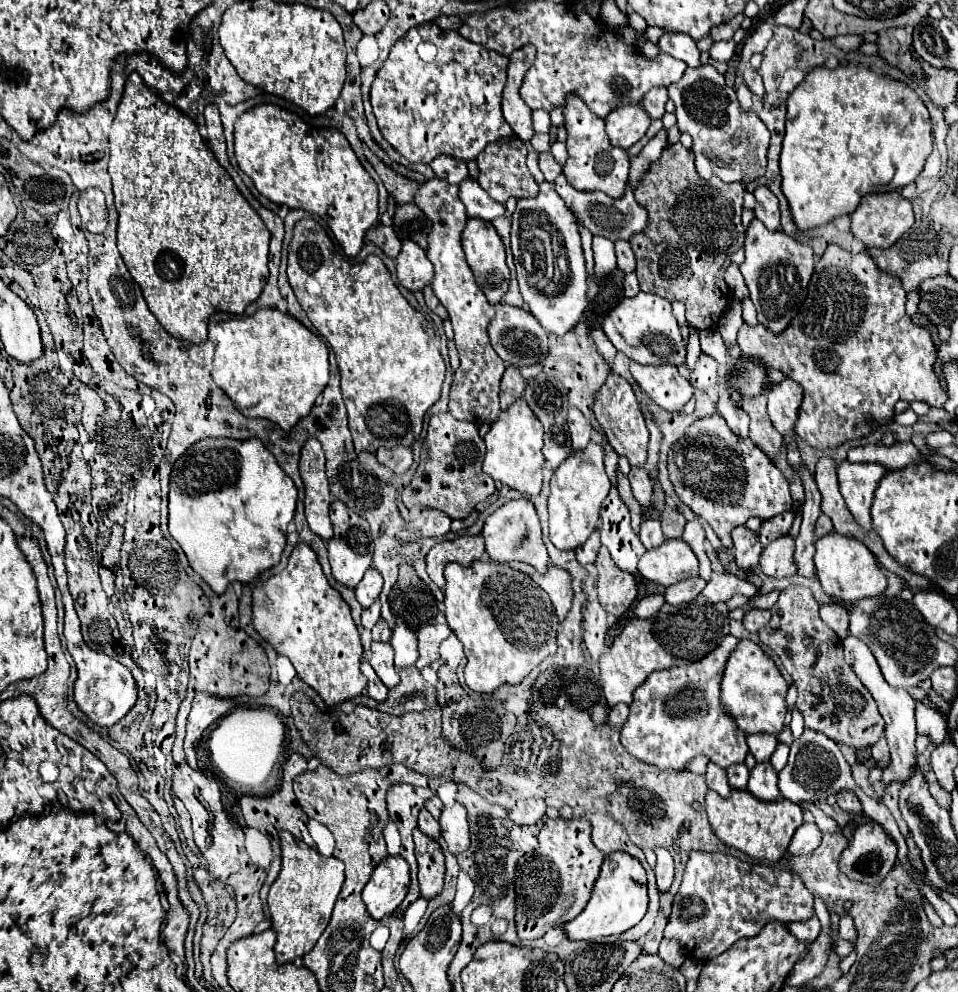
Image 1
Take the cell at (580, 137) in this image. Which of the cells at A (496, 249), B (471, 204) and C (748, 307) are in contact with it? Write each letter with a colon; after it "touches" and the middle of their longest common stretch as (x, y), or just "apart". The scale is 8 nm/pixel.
A: apart
B: apart
C: apart

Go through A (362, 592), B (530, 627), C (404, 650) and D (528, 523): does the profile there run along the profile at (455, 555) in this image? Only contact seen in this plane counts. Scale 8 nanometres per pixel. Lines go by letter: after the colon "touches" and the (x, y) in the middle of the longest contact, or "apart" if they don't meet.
A: apart
B: touches (456, 563)
C: apart
D: touches (484, 541)

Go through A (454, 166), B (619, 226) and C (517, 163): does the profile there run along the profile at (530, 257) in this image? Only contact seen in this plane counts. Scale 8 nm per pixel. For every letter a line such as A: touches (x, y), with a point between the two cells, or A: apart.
A: apart
B: touches (563, 200)
C: touches (532, 196)

